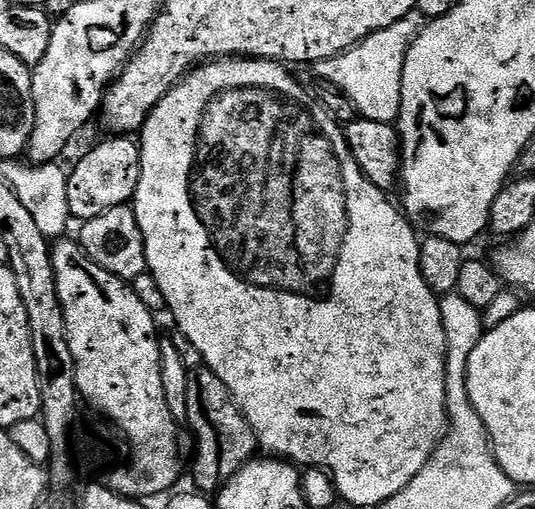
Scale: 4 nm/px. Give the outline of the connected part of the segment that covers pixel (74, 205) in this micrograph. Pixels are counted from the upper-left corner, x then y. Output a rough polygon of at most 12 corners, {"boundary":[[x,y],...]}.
{"boundary":[[108,137],[68,171],[83,221],[131,204],[140,145]]}

